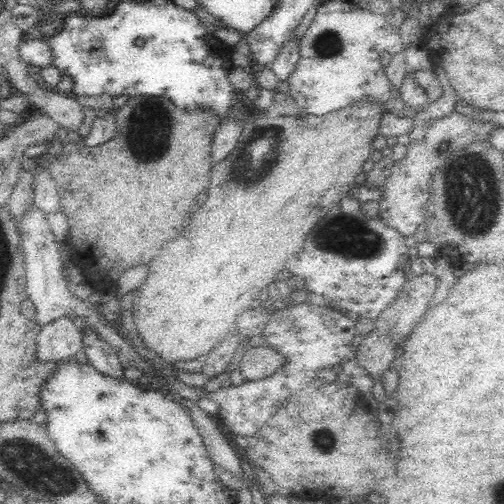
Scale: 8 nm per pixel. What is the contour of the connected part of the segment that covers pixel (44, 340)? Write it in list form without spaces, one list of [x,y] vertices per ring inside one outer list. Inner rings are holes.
[[[62,317],[41,328],[36,361],[66,361],[82,350],[84,330],[72,317]]]

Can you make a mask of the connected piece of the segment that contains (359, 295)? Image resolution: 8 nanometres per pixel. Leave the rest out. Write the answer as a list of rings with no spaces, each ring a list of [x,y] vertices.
[[[349,193],[334,206],[328,212],[328,216],[324,216],[314,226],[314,230],[310,232],[310,236],[304,244],[304,250],[298,252],[294,258],[290,258],[286,268],[292,272],[292,275],[304,278],[304,288],[308,292],[330,300],[343,312],[356,318],[362,316],[366,319],[376,320],[380,316],[380,312],[394,302],[409,277],[404,271],[404,264],[409,262],[410,247],[402,233],[386,225],[379,217],[366,218],[361,212],[360,203]]]

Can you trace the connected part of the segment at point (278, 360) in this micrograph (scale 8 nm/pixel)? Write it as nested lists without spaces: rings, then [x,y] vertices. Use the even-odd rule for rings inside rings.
[[[261,344],[250,347],[243,354],[239,363],[240,373],[244,381],[257,381],[272,376],[288,364],[288,357],[271,346]]]

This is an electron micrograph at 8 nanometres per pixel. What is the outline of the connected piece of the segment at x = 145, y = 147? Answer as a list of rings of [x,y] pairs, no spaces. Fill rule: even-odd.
[[[132,96],[128,98],[128,102],[118,110],[118,118],[116,118],[118,130],[116,136],[113,136],[108,142],[96,147],[79,147],[68,155],[52,158],[44,168],[52,175],[58,195],[61,199],[60,212],[65,213],[69,219],[69,233],[67,234],[67,260],[71,260],[76,267],[79,267],[85,280],[92,282],[97,290],[102,290],[103,283],[110,280],[116,280],[125,270],[138,266],[140,264],[150,265],[152,260],[157,256],[160,248],[168,242],[168,239],[177,237],[186,226],[195,206],[195,198],[208,188],[212,167],[215,165],[211,157],[211,144],[214,133],[220,124],[220,117],[212,111],[212,109],[198,109],[194,107],[191,111],[176,107],[170,98],[164,96]]]

